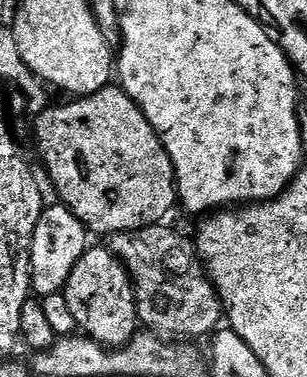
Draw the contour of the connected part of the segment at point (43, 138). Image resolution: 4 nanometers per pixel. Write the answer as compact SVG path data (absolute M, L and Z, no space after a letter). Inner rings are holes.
M118 85L66 102L70 103L63 107L47 106L34 123L38 155L50 174L51 185L62 198L59 199L61 206L68 208L86 226L87 232L94 234L95 231L103 237L159 226L165 220L162 218L178 203L178 183L174 180L172 161L148 117L144 117L132 97L128 97Z

